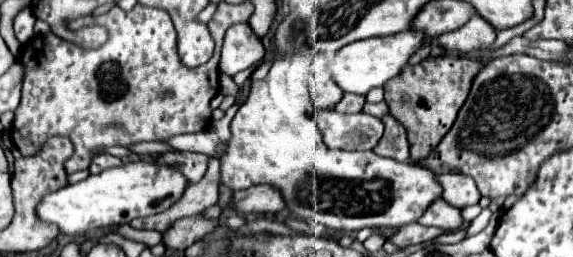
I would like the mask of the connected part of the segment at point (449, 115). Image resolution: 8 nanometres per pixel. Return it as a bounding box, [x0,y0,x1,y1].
[385,57,485,161]

